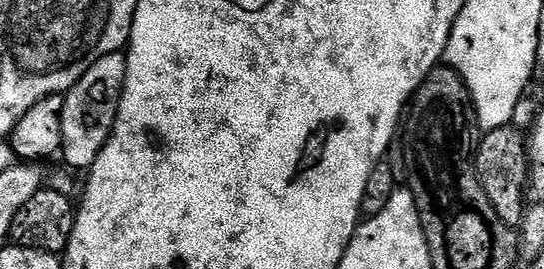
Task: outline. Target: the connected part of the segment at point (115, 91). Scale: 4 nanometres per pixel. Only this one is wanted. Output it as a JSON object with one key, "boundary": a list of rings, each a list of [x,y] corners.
{"boundary":[[[119,51],[110,53],[94,61],[81,75],[79,82],[68,89],[63,97],[63,124],[66,128],[63,130],[61,157],[73,168],[90,170],[97,155],[103,150],[103,145],[111,137],[126,74],[126,56]]]}

